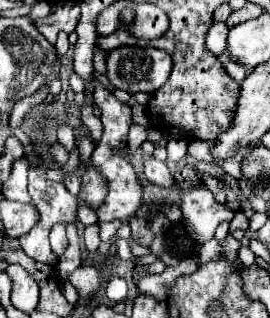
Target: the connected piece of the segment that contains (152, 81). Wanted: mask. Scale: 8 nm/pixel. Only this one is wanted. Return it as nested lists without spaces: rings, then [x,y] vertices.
[[[121,47],[107,55],[107,79],[127,93],[153,93],[169,79],[173,63],[169,53],[159,49]]]

